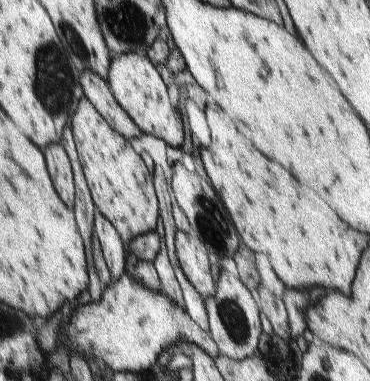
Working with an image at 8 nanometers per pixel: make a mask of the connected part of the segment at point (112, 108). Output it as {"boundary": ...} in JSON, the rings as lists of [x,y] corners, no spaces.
{"boundary":[[[86,69],[80,75],[80,85],[83,86],[84,96],[92,101],[92,106],[96,105],[95,109],[100,109],[100,113],[104,113],[104,117],[108,117],[108,121],[112,121],[112,125],[116,125],[120,133],[124,133],[123,137],[128,137],[128,142],[143,135],[142,129],[115,99],[107,81],[101,79],[94,71]]]}

